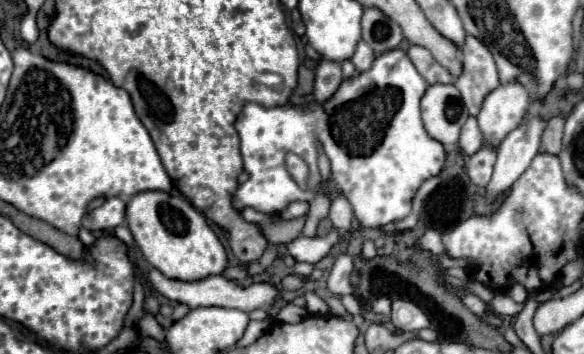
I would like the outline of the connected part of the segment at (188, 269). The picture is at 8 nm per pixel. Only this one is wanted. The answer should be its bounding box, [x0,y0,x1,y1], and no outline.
[126,191,228,281]

